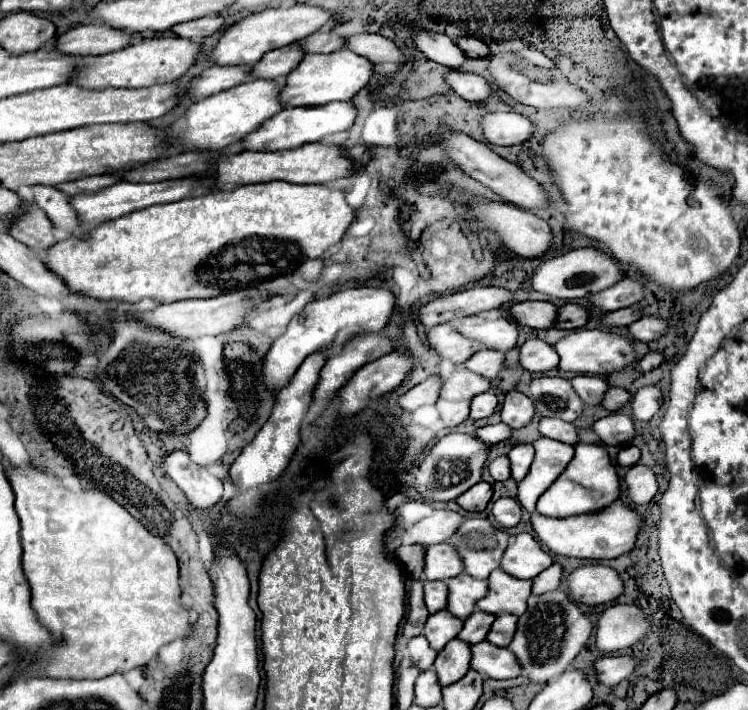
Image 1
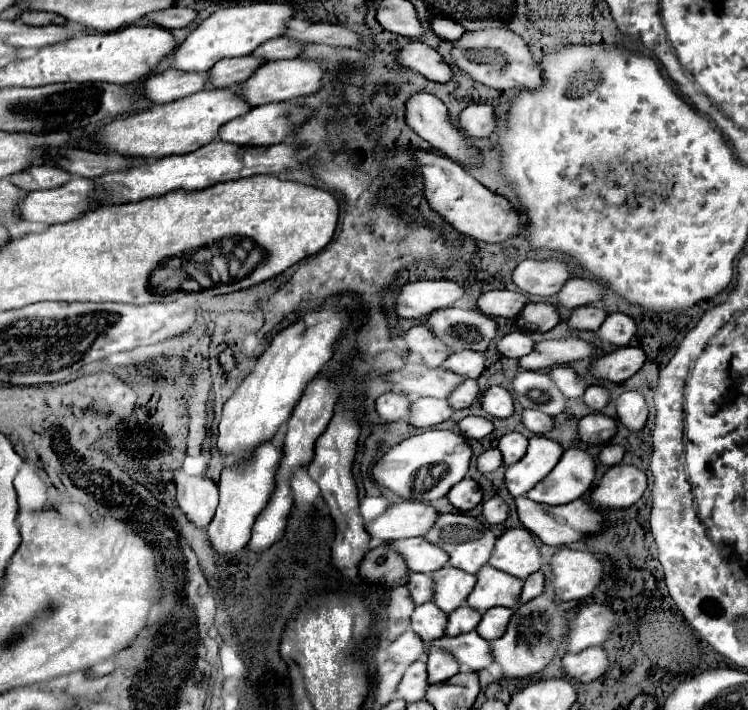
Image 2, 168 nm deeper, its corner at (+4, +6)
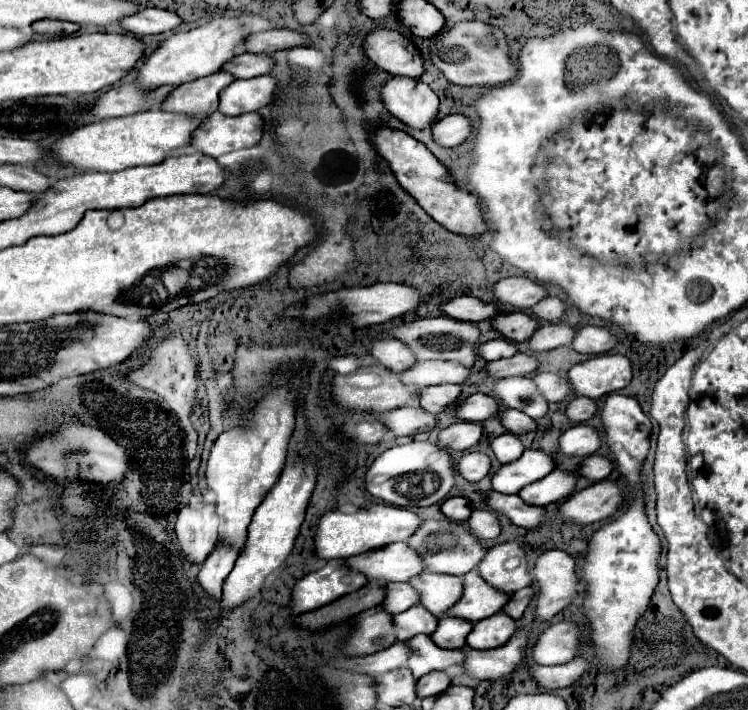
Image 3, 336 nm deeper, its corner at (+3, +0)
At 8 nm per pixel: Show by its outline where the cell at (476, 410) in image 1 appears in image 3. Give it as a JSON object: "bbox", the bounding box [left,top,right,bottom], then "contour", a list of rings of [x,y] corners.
{"bbox":[420,384,462,414],"contour":[[[440,384],[440,386],[428,386],[420,396],[420,408],[438,414],[450,406],[454,406],[460,400],[462,386],[460,384]]]}

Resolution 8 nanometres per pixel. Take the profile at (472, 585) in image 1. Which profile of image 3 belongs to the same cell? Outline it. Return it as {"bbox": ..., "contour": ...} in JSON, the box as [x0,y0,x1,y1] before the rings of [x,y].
{"bbox":[410,572,464,618],"contour":[[[422,572],[420,576],[412,578],[410,584],[418,590],[420,604],[436,618],[444,618],[446,612],[460,600],[464,592],[462,576]]]}

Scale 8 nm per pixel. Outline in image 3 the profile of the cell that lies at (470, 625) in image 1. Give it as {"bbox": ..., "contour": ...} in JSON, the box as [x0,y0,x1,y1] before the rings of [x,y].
{"bbox":[432,618,472,648],"contour":[[[442,618],[438,622],[436,632],[432,634],[432,640],[440,648],[462,648],[466,646],[466,636],[472,632],[472,622],[462,620],[462,618]]]}

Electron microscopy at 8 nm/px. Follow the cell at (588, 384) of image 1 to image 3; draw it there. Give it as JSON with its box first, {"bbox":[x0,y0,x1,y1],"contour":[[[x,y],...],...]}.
{"bbox":[534,372,570,402],"contour":[[[540,372],[540,374],[534,376],[534,382],[536,382],[540,392],[544,392],[544,396],[550,402],[562,402],[570,394],[568,380],[558,376],[558,374],[544,374],[544,372]]]}

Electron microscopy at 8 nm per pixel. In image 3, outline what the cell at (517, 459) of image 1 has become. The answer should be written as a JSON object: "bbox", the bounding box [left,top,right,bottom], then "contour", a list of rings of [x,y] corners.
{"bbox":[492,434,524,464],"contour":[[[502,434],[492,440],[492,450],[500,464],[510,464],[522,456],[524,444],[518,440],[516,434]]]}

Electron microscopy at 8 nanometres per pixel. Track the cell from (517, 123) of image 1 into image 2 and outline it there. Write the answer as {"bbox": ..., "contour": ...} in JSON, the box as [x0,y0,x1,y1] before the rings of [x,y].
{"bbox":[459,104,495,138],"contour":[[[471,104],[459,114],[459,128],[473,138],[485,138],[495,130],[495,114],[487,104]]]}

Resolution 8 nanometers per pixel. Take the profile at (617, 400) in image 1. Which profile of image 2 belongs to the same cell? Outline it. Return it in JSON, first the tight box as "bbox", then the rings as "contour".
{"bbox":[583,384,609,412],"contour":[[[597,384],[589,386],[589,388],[585,390],[585,394],[583,394],[583,402],[585,402],[593,412],[603,410],[605,404],[607,404],[607,400],[609,400],[609,392],[607,392],[603,386],[597,386]]]}

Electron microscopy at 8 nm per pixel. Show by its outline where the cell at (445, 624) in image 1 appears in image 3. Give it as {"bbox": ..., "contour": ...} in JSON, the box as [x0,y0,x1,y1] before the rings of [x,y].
{"bbox":[396,604,438,640],"contour":[[[416,604],[410,610],[396,614],[398,640],[410,640],[412,636],[418,634],[432,636],[436,626],[438,626],[438,618],[434,618],[422,604]]]}

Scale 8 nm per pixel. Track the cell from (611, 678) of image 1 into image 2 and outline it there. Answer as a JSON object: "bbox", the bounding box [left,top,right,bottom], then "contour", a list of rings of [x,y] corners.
{"bbox":[561,648,607,682],"contour":[[[587,648],[579,654],[565,654],[561,668],[569,678],[579,682],[597,680],[607,668],[607,652],[603,648]]]}

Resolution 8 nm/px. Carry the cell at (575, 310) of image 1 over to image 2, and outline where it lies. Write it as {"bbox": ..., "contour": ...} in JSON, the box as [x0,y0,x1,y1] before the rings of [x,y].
{"bbox":[515,302,559,332],"contour":[[[529,302],[515,318],[515,324],[523,332],[547,332],[559,324],[559,314],[551,304]]]}

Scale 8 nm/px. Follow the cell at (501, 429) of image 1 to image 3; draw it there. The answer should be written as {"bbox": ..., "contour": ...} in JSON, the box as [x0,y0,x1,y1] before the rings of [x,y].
{"bbox":[438,422,484,450],"contour":[[[458,422],[440,430],[438,444],[452,450],[468,450],[480,442],[482,434],[484,430],[476,422]]]}

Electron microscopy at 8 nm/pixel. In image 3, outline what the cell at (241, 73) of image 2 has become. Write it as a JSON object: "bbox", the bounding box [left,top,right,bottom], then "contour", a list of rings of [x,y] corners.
{"bbox":[162,70,236,114],"contour":[[[220,70],[216,74],[204,76],[202,80],[180,84],[176,90],[170,92],[162,108],[182,114],[212,114],[218,110],[220,92],[234,80],[236,78],[230,72]]]}

